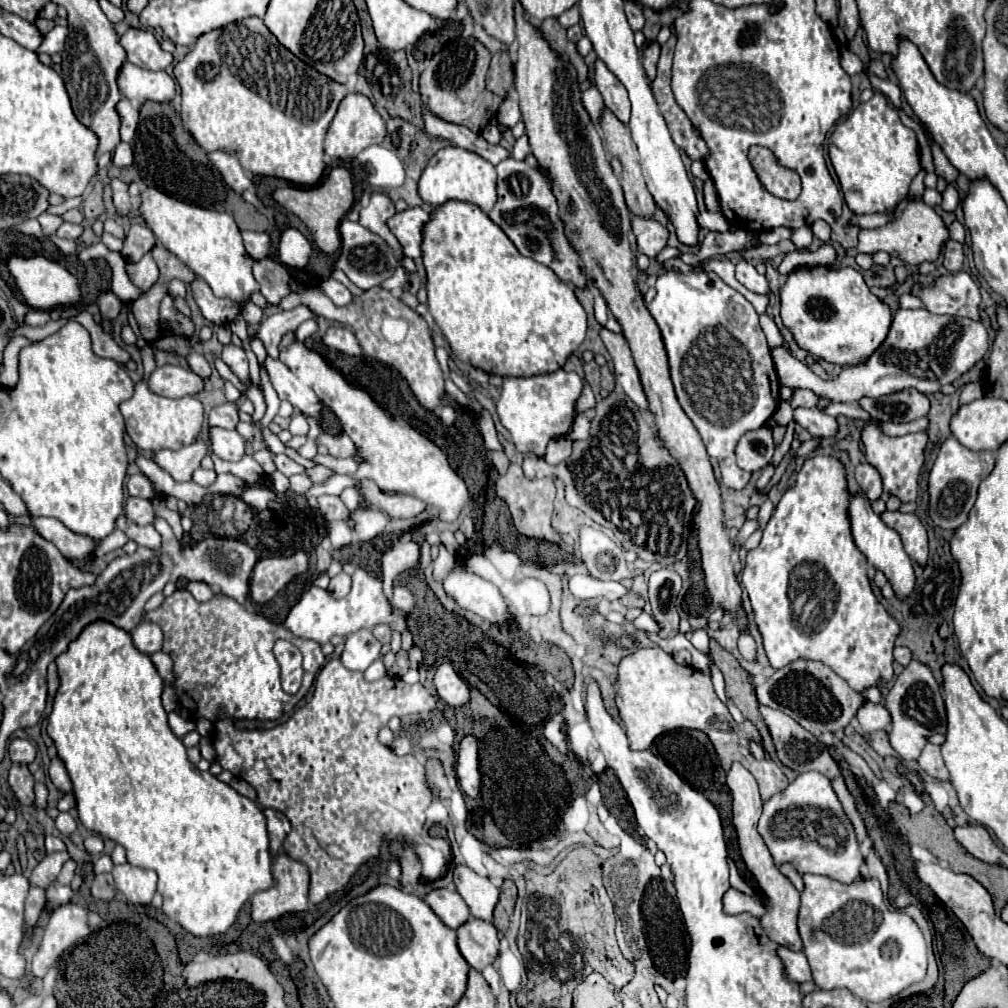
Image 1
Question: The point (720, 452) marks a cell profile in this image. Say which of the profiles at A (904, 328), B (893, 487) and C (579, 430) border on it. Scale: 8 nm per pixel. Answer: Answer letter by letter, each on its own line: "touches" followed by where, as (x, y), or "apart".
A: touches (774, 367)
B: apart
C: apart

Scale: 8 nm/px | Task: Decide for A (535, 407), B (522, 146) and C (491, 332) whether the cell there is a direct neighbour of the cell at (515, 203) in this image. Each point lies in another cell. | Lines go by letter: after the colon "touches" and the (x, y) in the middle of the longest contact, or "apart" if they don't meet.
A: apart
B: touches (517, 159)
C: touches (525, 255)

